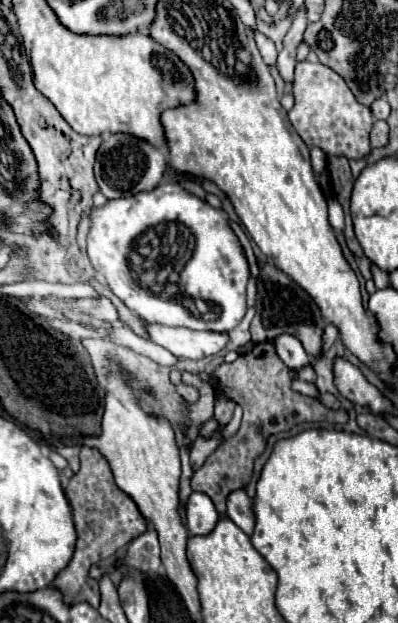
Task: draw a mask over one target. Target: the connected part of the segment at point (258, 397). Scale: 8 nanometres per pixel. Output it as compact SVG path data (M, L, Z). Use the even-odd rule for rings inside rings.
M259 342L251 352L241 354L233 364L221 364L221 368L213 372L213 376L217 376L219 380L219 390L227 398L243 406L243 422L239 432L227 440L227 448L221 446L217 450L217 464L227 458L227 480L217 480L217 490L211 490L209 496L219 514L227 512L227 496L249 484L255 458L265 452L269 434L277 434L279 430L291 430L299 422L323 422L327 420L327 412L329 424L347 424L349 420L345 410L331 410L323 406L317 398L293 392L291 380L295 372L279 360L271 342Z

